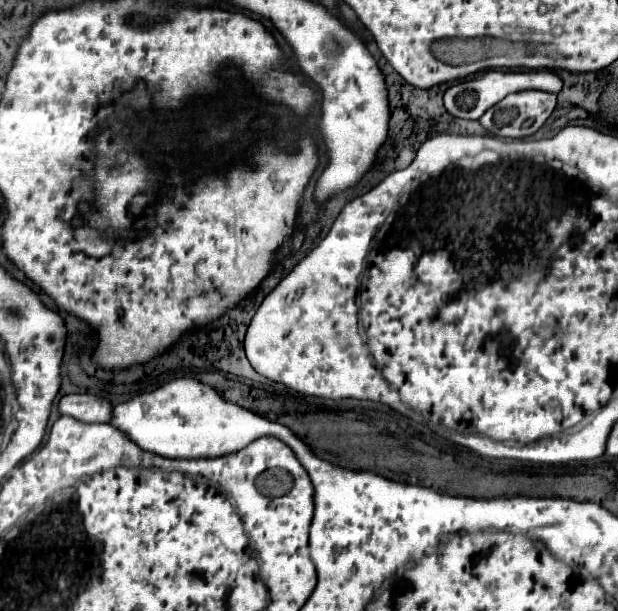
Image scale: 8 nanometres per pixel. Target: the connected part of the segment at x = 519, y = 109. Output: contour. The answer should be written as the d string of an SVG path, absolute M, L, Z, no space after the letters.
M518 91L506 95L500 103L492 105L486 113L484 119L480 117L480 123L486 131L498 137L510 137L510 139L520 139L520 137L530 137L534 135L544 121L550 117L550 113L556 107L556 95L546 93L546 91Z

